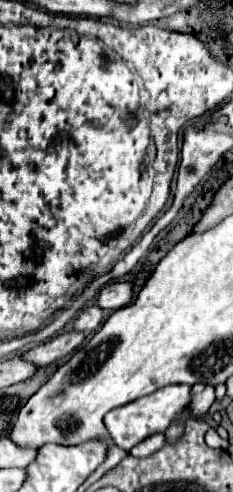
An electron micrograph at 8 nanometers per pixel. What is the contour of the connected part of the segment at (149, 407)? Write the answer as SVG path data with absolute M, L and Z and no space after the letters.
M185 383L165 385L163 389L147 395L147 397L141 397L141 399L129 403L129 405L123 405L123 407L117 407L117 409L109 411L105 415L105 427L109 429L113 441L121 449L129 451L137 443L141 443L143 439L147 439L149 435L165 433L165 429L187 409L189 403L191 403L191 385L185 385Z

